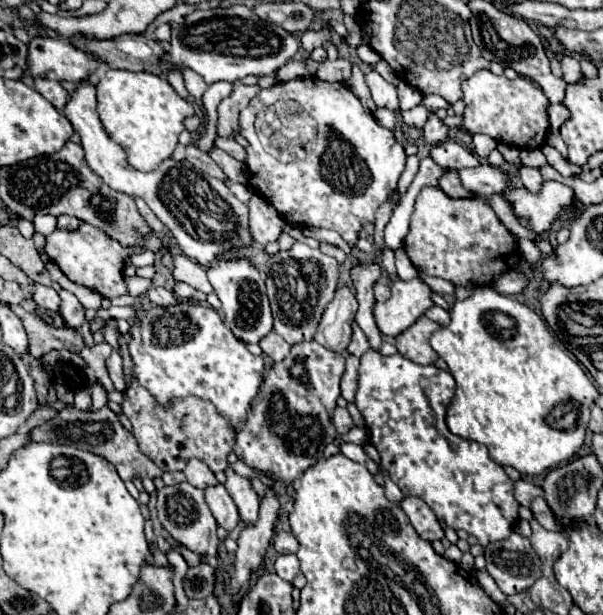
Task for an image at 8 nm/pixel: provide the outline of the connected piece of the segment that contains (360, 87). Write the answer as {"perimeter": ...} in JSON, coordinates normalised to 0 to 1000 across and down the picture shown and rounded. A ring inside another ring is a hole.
{"perimeter":[[[587,106],[587,112],[584,112],[584,125],[580,125],[580,132],[577,132],[577,141],[580,141],[580,148],[584,148],[614,180],[624,180],[624,171],[617,167],[610,138],[607,138],[607,132],[604,132],[604,119],[597,115],[594,106]]]}

